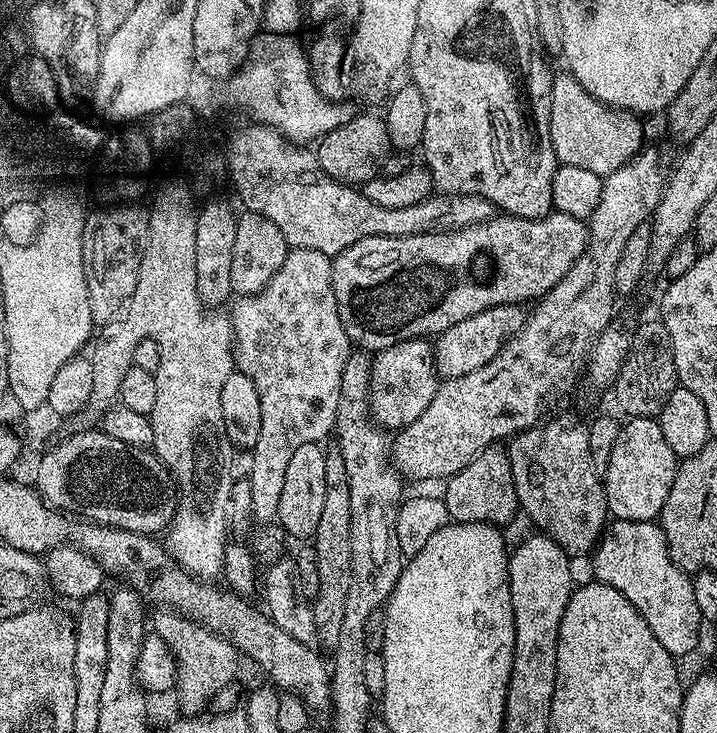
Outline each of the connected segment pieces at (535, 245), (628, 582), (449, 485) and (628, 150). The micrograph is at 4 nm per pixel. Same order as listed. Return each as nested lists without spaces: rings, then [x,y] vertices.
[[[555,210],[537,220],[496,214],[493,215],[492,219],[483,220],[480,224],[472,224],[468,228],[423,232],[413,236],[371,236],[370,238],[362,238],[362,242],[354,242],[354,246],[346,246],[346,250],[339,252],[332,262],[332,289],[334,290],[334,298],[338,302],[338,318],[342,318],[342,326],[346,330],[349,341],[357,349],[367,350],[372,354],[381,352],[386,346],[394,346],[403,340],[432,338],[441,332],[445,332],[450,326],[454,326],[454,322],[462,322],[462,318],[482,314],[482,310],[490,310],[494,306],[502,306],[503,304],[523,305],[524,300],[539,301],[541,296],[546,295],[554,286],[558,286],[558,282],[562,282],[562,278],[566,278],[566,270],[570,270],[570,266],[574,266],[574,262],[578,262],[578,258],[582,258],[587,245],[587,223],[574,218],[570,214],[562,214]]]
[[[617,520],[609,523],[591,553],[592,572],[599,583],[614,586],[642,614],[646,626],[677,658],[688,656],[700,644],[700,611],[694,602],[692,576],[670,558],[659,523],[651,520]]]
[[[503,447],[484,448],[458,474],[449,476],[443,485],[442,499],[448,511],[449,521],[465,524],[494,524],[505,526],[518,516],[520,503],[514,490],[514,474],[510,470],[510,458]]]
[[[567,70],[557,71],[552,77],[550,90],[550,142],[560,164],[582,166],[582,170],[591,170],[593,174],[606,177],[620,166],[626,166],[645,147],[644,128],[640,125],[641,117],[625,108],[612,108],[609,104],[594,97],[585,90]]]

